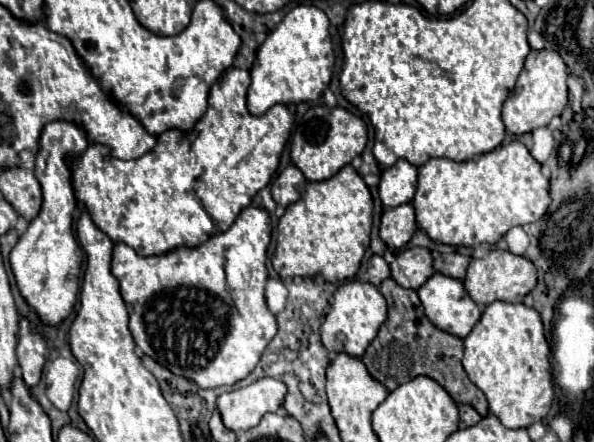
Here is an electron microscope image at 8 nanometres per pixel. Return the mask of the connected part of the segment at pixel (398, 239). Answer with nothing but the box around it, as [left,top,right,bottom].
[379,205,415,249]

